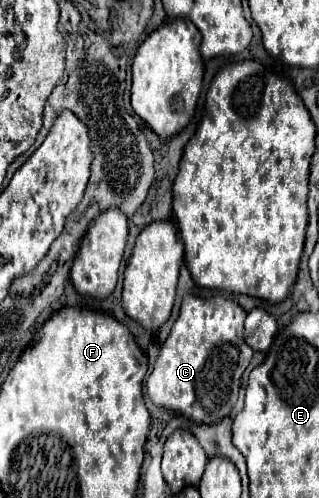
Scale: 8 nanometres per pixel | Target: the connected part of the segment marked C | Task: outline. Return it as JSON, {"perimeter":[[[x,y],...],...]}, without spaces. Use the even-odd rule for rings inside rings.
{"perimeter":[[[192,294],[184,296],[180,316],[174,322],[168,340],[160,348],[152,374],[146,380],[146,392],[150,400],[156,406],[174,410],[182,414],[184,418],[198,422],[198,424],[216,424],[222,418],[226,418],[238,400],[242,374],[248,368],[252,354],[254,354],[252,348],[244,344],[244,320],[246,320],[246,312],[234,300],[228,300],[222,296],[212,296],[208,300],[192,296]]]}

